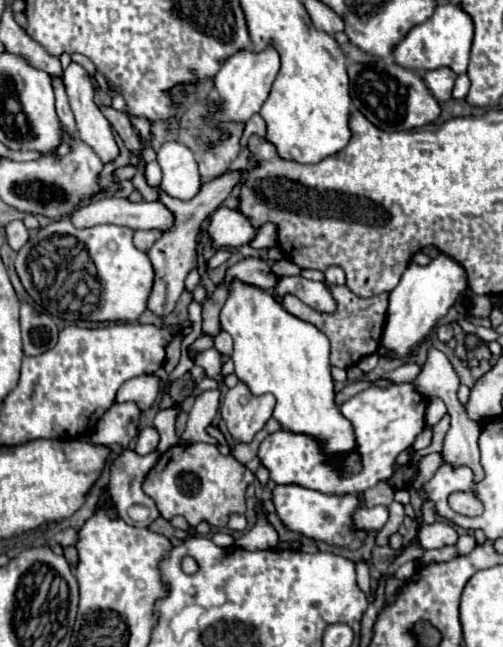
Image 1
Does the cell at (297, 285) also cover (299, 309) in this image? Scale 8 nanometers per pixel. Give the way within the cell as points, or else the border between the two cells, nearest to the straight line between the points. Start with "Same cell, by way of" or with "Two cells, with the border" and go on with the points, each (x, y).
Two cells, with the border (280, 298), (294, 295), (318, 312), (332, 313), (336, 310), (336, 301), (333, 299), (327, 285)

